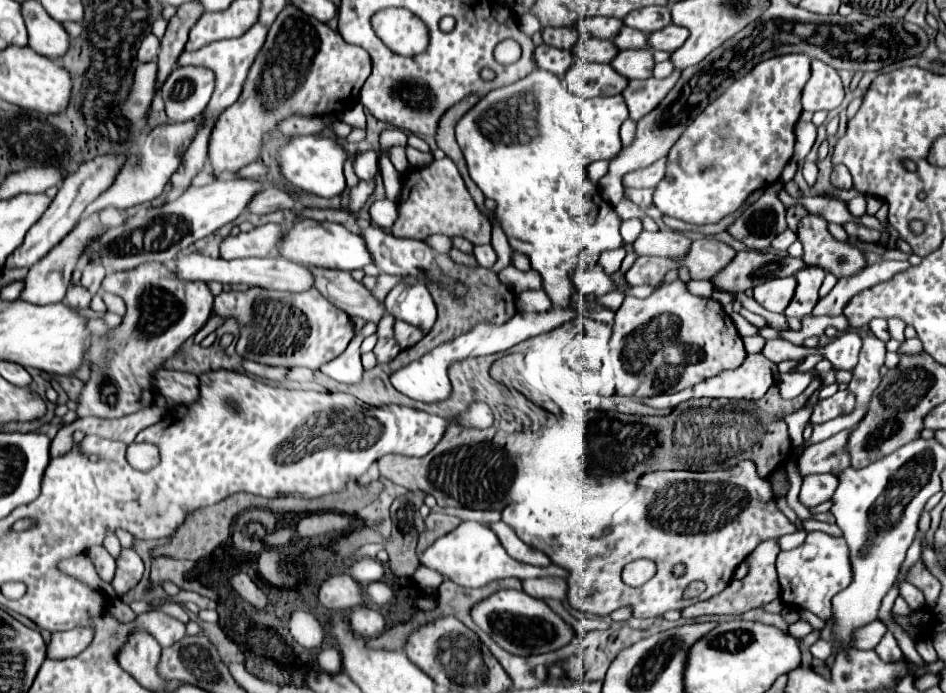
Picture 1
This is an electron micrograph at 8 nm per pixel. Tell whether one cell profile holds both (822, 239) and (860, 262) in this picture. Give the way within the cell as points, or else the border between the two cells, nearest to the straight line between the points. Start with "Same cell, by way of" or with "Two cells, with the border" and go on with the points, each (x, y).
Same cell, by way of (841, 249)

